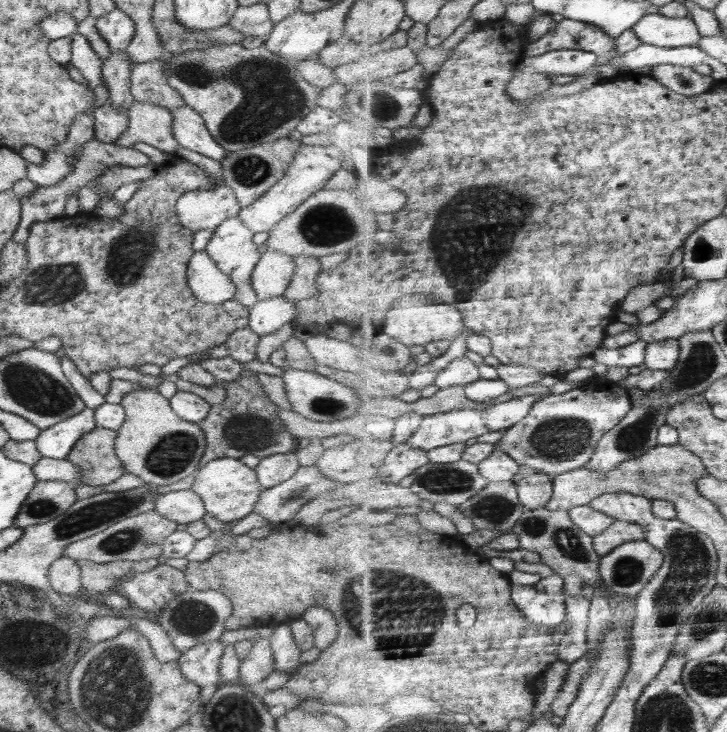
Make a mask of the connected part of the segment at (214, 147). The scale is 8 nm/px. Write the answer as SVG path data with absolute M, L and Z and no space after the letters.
M186 104L180 106L180 108L170 109L170 111L172 111L172 117L174 117L172 131L174 131L174 137L178 139L180 146L204 154L204 156L218 160L218 162L222 162L228 156L228 150L221 147L212 138L204 119L198 112L192 110Z

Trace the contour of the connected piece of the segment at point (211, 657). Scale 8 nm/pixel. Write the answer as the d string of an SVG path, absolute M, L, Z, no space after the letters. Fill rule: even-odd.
M220 640L197 644L179 656L182 675L193 684L222 684L219 670L224 644Z

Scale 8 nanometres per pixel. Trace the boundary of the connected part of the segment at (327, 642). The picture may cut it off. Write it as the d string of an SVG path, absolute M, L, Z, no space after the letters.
M310 608L301 616L311 627L314 633L315 648L321 652L332 647L339 636L336 618L324 608Z

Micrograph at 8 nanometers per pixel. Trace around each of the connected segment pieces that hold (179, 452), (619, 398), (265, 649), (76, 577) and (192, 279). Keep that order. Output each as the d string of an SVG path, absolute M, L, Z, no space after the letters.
M155 389L131 390L124 394L120 404L125 419L117 430L115 454L126 472L160 486L181 481L196 472L206 449L205 434L197 423L176 415L169 400Z
M576 368L566 378L569 382L591 381L584 386L566 392L566 394L546 396L536 402L529 415L512 428L506 429L506 437L497 444L497 450L508 452L509 456L512 456L524 468L535 472L543 471L553 477L584 468L590 464L604 435L616 428L635 406L632 404L628 388L618 382L613 383L609 380L596 379L592 368Z
M269 639L256 640L246 658L241 660L238 683L251 686L265 680L275 671L275 661Z
M60 557L52 562L48 573L51 587L60 596L74 596L80 593L81 574L76 559Z
M205 250L190 256L186 280L196 299L207 304L221 304L236 294L232 279L216 266Z

